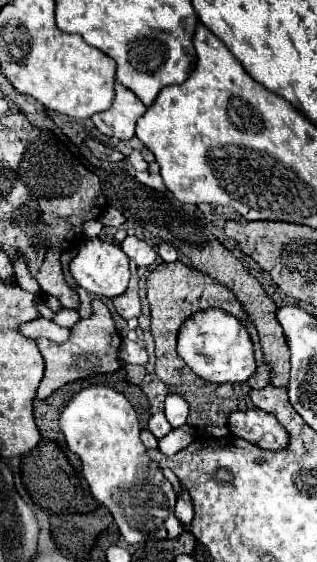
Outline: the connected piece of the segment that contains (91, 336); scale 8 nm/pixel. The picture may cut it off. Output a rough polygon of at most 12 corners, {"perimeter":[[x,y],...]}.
{"perimeter":[[93,300],[67,344],[37,340],[45,376],[37,398],[119,368],[121,336]]}

